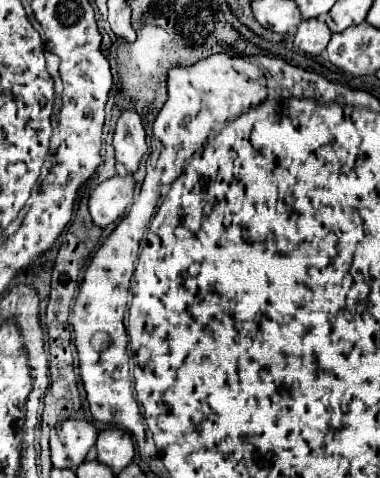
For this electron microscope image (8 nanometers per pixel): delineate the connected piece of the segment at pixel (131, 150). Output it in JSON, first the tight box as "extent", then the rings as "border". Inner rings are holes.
{"extent":[114,109,146,173],"border":[[[124,109],[118,117],[114,131],[114,149],[116,161],[126,167],[128,173],[136,173],[142,155],[146,153],[146,133],[142,119],[136,111]]]}

